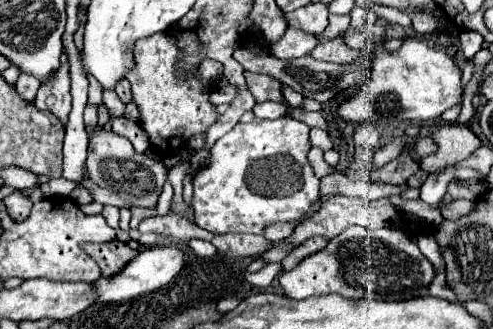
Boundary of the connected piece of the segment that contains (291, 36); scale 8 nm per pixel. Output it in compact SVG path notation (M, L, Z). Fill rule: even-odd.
M286 29L286 33L268 47L268 51L278 59L296 59L308 55L318 45L318 39L300 29Z

